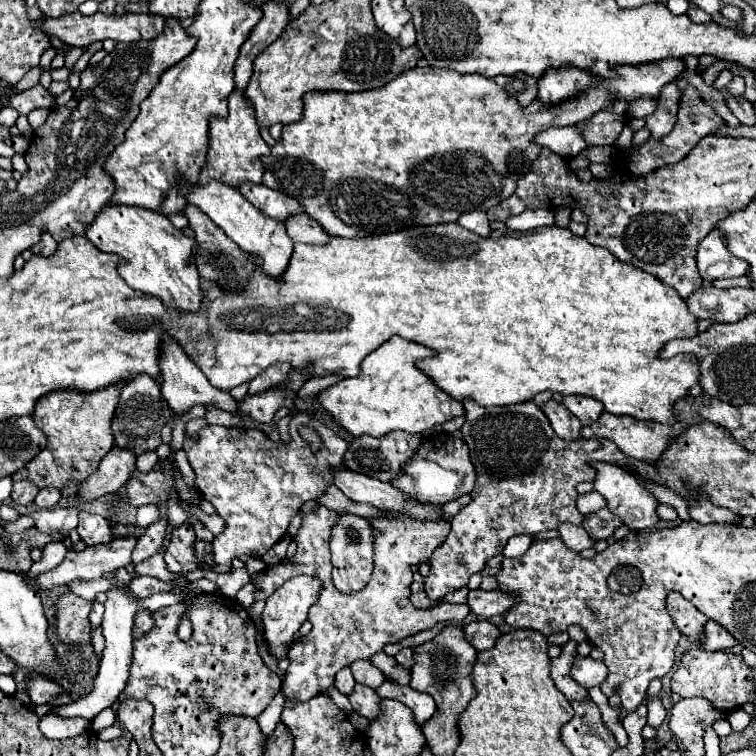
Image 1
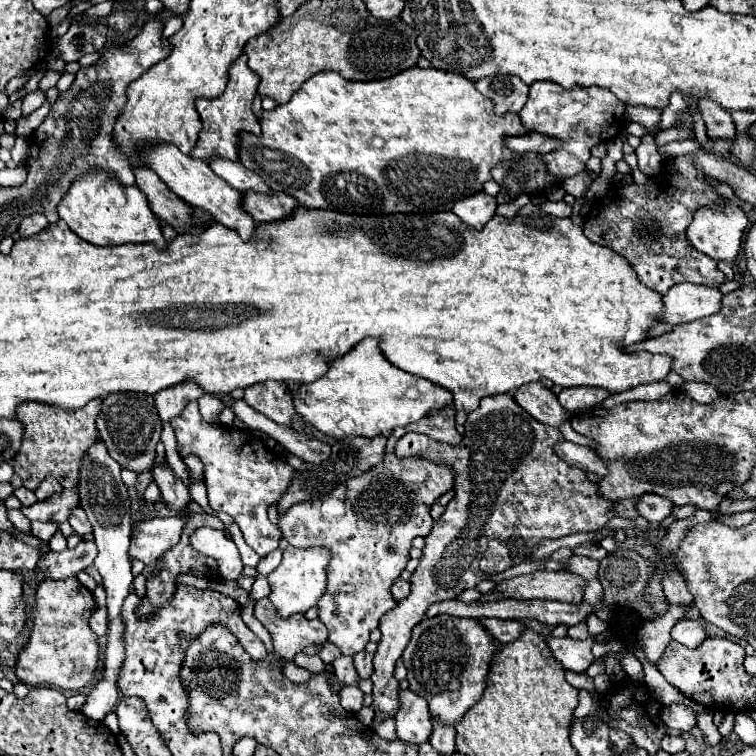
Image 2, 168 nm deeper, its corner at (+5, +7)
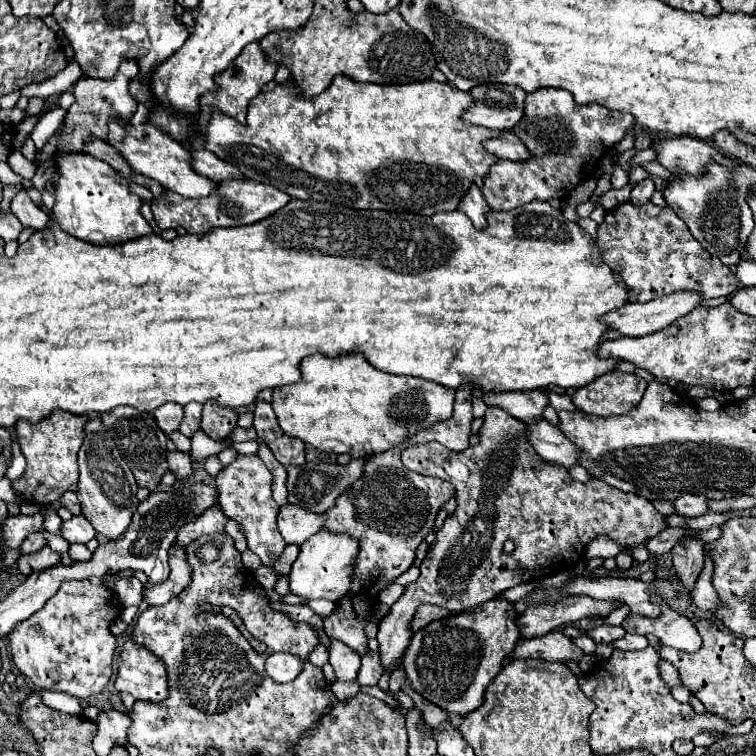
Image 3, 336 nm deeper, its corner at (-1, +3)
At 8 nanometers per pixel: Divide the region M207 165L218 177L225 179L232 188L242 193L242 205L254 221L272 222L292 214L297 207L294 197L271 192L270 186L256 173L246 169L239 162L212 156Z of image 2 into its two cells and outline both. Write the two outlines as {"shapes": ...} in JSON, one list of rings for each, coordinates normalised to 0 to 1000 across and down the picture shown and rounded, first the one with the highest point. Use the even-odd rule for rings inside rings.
{"shapes":[[[[280,206],[274,218],[288,234],[298,237],[307,249],[317,255],[333,251],[337,255],[358,255],[357,246],[339,229],[325,224],[316,214]]],[[[328,251],[320,255],[323,279],[340,294],[377,290],[386,283],[393,270],[389,261],[373,254],[337,255]]]]}

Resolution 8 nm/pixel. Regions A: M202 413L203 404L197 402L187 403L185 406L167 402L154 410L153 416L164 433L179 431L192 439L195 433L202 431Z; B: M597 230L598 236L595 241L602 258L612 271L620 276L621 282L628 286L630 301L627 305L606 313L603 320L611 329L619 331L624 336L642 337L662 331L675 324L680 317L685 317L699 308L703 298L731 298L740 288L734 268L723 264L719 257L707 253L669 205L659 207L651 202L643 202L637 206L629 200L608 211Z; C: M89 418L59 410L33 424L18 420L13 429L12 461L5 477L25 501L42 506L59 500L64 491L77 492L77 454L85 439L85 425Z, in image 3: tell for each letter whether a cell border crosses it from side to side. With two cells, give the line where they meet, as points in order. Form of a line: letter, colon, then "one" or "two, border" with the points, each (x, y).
A: two, border (184, 406), (183, 417), (177, 430)
B: two, border (703, 297), (697, 291), (679, 290), (664, 296), (657, 296), (646, 302), (630, 302)
C: two, border (14, 436), (24, 457), (25, 467), (23, 474), (11, 482)

